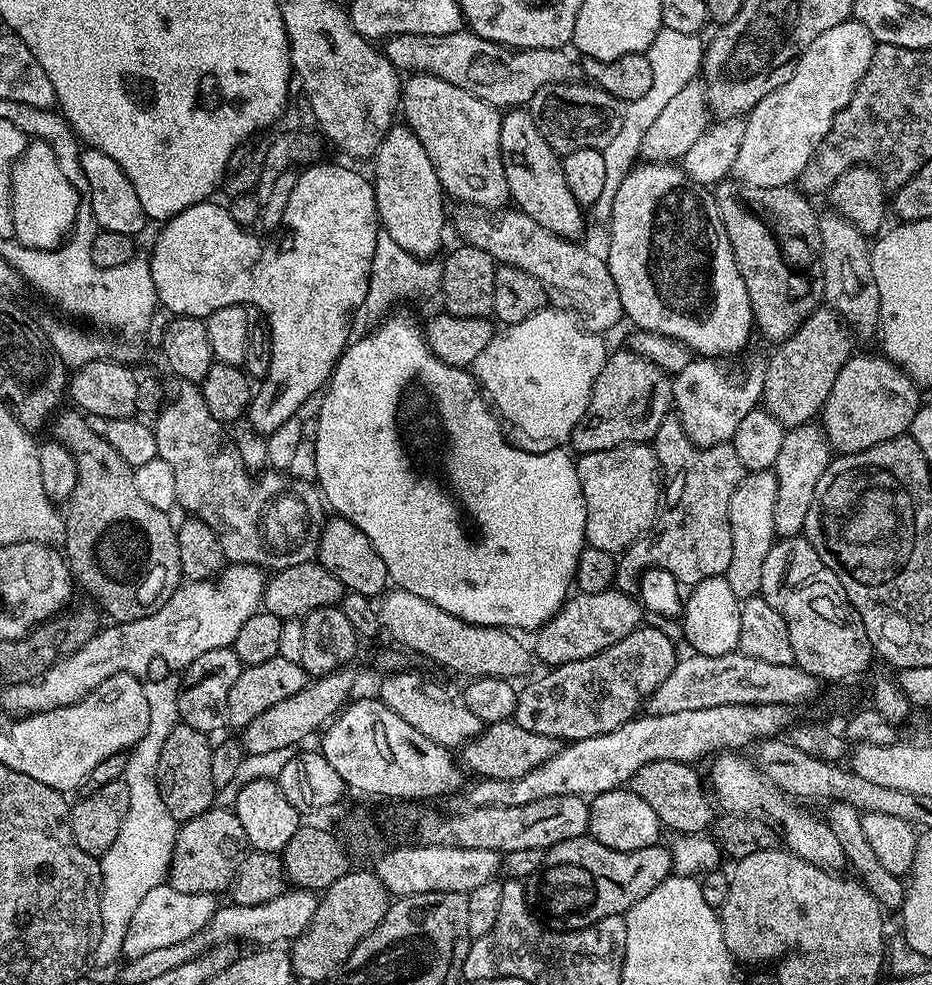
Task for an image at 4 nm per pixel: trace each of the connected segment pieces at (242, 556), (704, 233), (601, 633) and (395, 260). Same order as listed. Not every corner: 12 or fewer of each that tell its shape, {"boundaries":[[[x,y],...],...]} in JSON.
{"boundaries":[[[199,387],[154,420],[177,505],[225,561],[316,560],[326,501],[284,470],[254,479]],[[640,162],[614,194],[624,316],[704,358],[754,336],[715,195]],[[569,595],[541,628],[544,666],[590,658],[641,627],[635,595]],[[383,232],[367,294],[357,337],[406,298],[441,295],[443,261],[423,260]]]}

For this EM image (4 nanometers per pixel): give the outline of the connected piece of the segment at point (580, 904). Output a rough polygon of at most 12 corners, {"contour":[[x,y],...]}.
{"contour":[[655,844],[547,849],[526,898],[562,932],[623,916],[674,872]]}

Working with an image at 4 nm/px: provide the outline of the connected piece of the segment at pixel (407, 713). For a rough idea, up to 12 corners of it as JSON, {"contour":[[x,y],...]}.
{"contour":[[396,670],[378,692],[398,718],[449,750],[485,724],[463,691]]}

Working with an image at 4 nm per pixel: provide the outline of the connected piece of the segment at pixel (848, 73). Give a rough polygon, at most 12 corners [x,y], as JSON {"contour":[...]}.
{"contour":[[818,34],[748,113],[731,175],[782,188],[855,94],[876,46]]}

